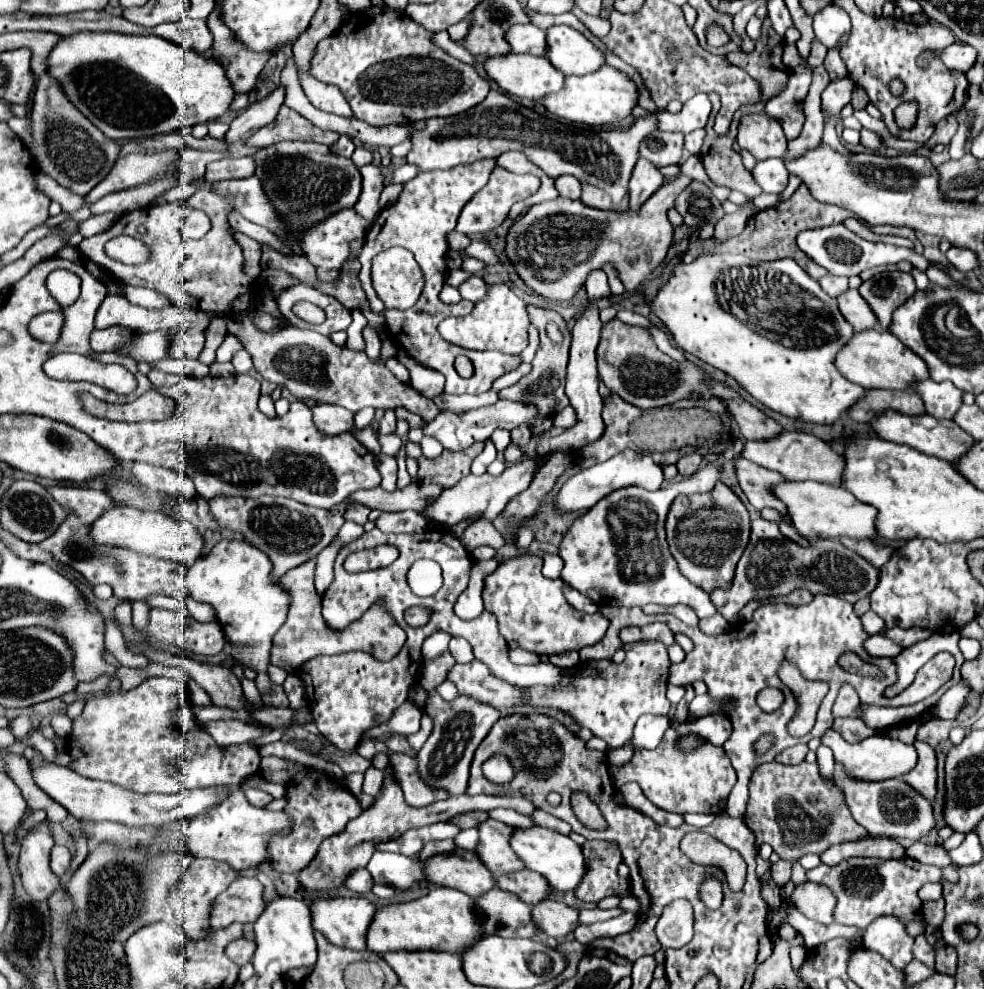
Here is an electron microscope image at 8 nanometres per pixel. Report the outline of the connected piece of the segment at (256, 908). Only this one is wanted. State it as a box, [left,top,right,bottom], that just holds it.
[209,877,263,929]

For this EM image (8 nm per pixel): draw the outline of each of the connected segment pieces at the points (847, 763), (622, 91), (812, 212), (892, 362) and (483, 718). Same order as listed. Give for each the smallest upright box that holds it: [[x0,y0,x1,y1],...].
[[821,729,917,781],[541,65,637,127],[681,183,855,279],[835,327,927,389],[417,691,501,795]]

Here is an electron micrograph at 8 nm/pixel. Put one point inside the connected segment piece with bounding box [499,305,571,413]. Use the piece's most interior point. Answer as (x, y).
(544, 386)

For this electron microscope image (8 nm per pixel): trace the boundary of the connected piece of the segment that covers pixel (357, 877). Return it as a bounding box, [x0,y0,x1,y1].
[343,869,373,893]

